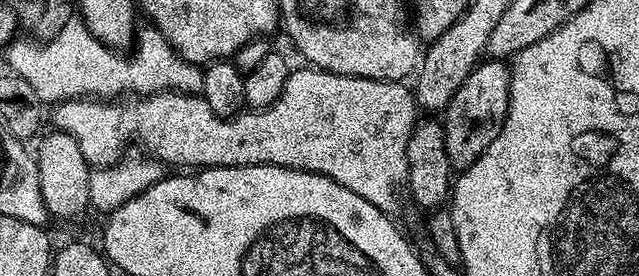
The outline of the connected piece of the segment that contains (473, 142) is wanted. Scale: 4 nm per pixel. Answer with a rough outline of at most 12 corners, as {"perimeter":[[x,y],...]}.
{"perimeter":[[481,61],[442,112],[464,171],[502,133],[509,64]]}

